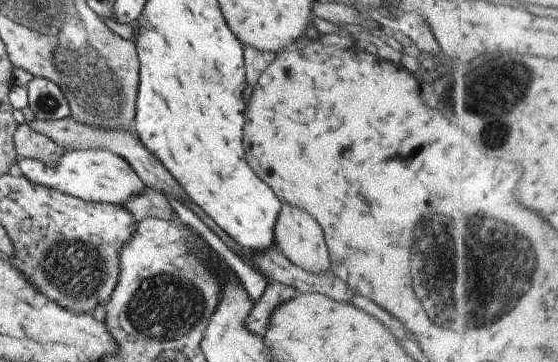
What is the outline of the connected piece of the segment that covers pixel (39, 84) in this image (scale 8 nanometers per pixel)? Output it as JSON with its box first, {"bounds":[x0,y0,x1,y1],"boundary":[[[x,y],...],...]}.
{"bounds":[24,76,69,120],"boundary":[[[36,76],[24,88],[28,107],[37,120],[61,120],[69,116],[69,107],[61,89],[51,81]]]}

